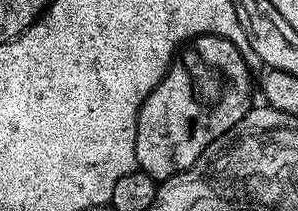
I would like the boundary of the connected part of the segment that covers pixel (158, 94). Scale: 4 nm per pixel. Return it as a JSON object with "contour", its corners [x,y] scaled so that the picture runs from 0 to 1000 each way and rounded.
{"contour":[[[748,175],[638,190],[466,521],[460,796],[530,863],[628,810],[708,673],[762,635],[836,526],[836,355],[842,327],[795,223]]]}

